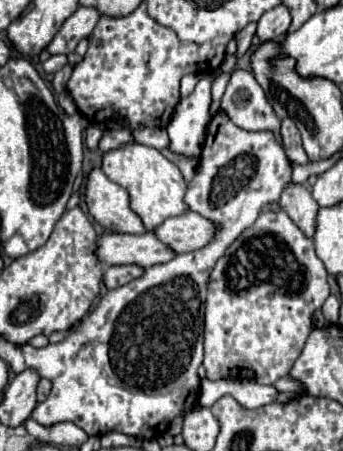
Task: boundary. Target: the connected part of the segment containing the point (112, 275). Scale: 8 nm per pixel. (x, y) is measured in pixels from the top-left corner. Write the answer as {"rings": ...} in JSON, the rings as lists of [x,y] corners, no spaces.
{"rings":[[[109,266],[109,268],[105,270],[103,280],[105,280],[105,286],[107,286],[107,288],[119,288],[119,286],[129,284],[129,282],[133,282],[135,278],[143,276],[143,272],[145,272],[145,270],[143,270],[141,266]]]}

